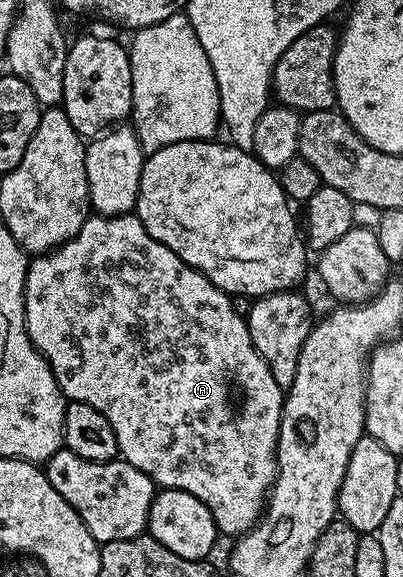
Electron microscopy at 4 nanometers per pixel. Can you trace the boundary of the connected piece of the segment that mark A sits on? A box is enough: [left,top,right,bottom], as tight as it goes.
[24,213,285,537]

